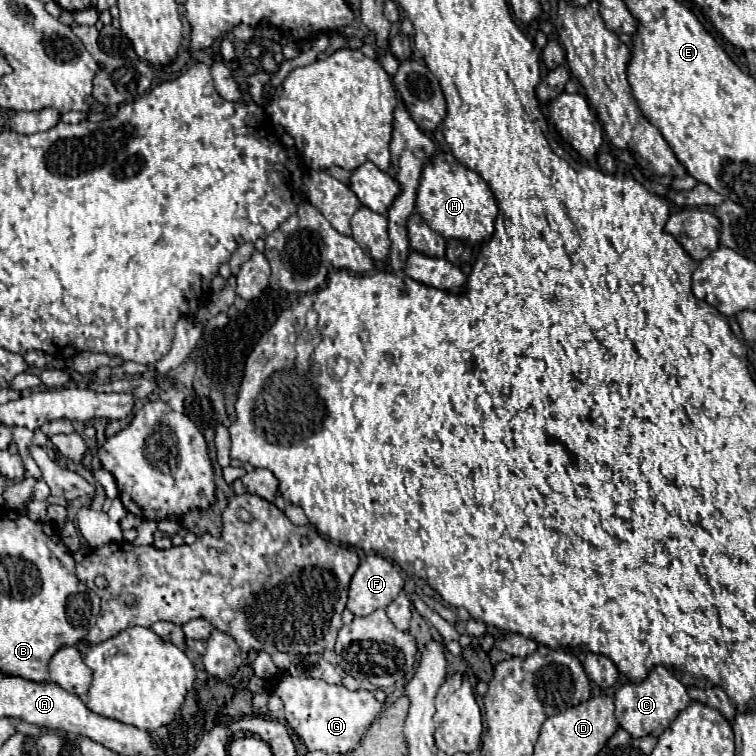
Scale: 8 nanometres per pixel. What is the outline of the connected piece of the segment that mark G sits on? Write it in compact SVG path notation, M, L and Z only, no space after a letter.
M283 675L273 681L273 693L283 699L287 723L303 739L307 749L325 751L329 755L353 751L359 745L365 729L383 709L371 691L349 691L343 685L329 685L311 677Z

